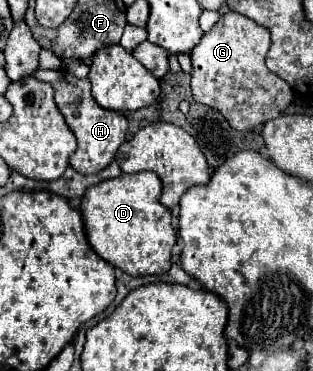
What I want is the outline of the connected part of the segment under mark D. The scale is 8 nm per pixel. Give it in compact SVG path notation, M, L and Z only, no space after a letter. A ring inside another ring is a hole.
M122 173L120 177L92 185L92 189L82 197L80 211L88 241L102 259L132 277L162 275L172 267L170 255L176 245L176 229L172 227L170 209L160 203L160 195L162 181L156 173Z

